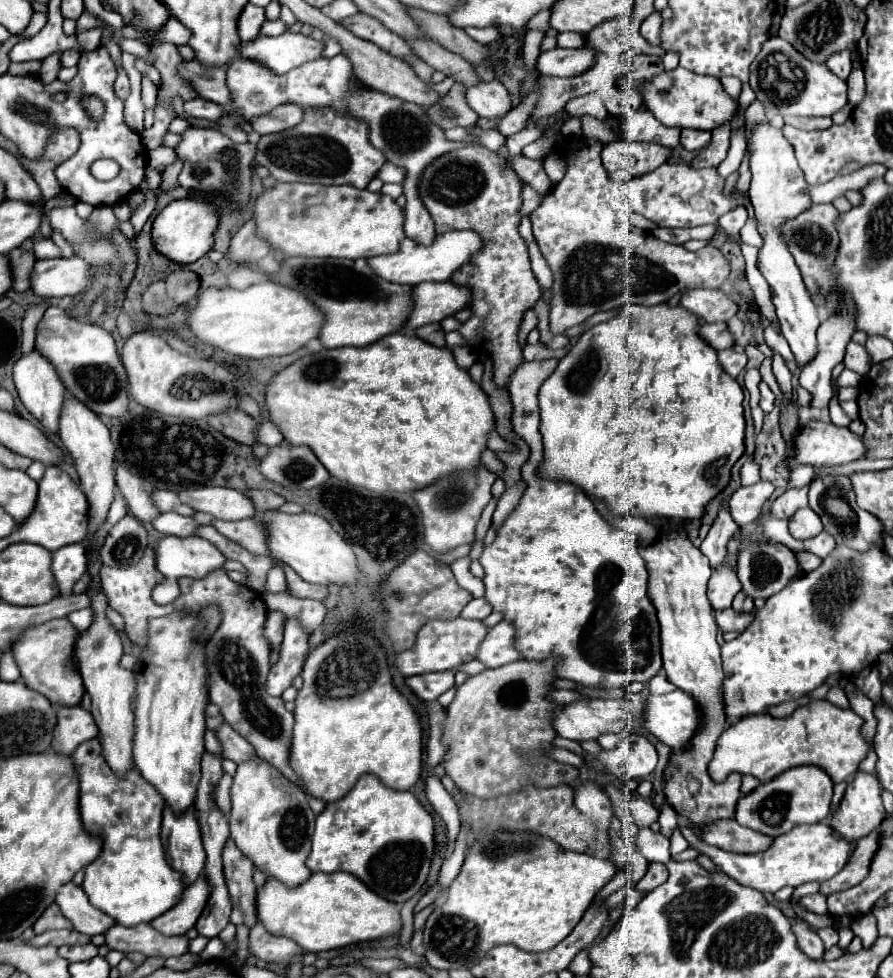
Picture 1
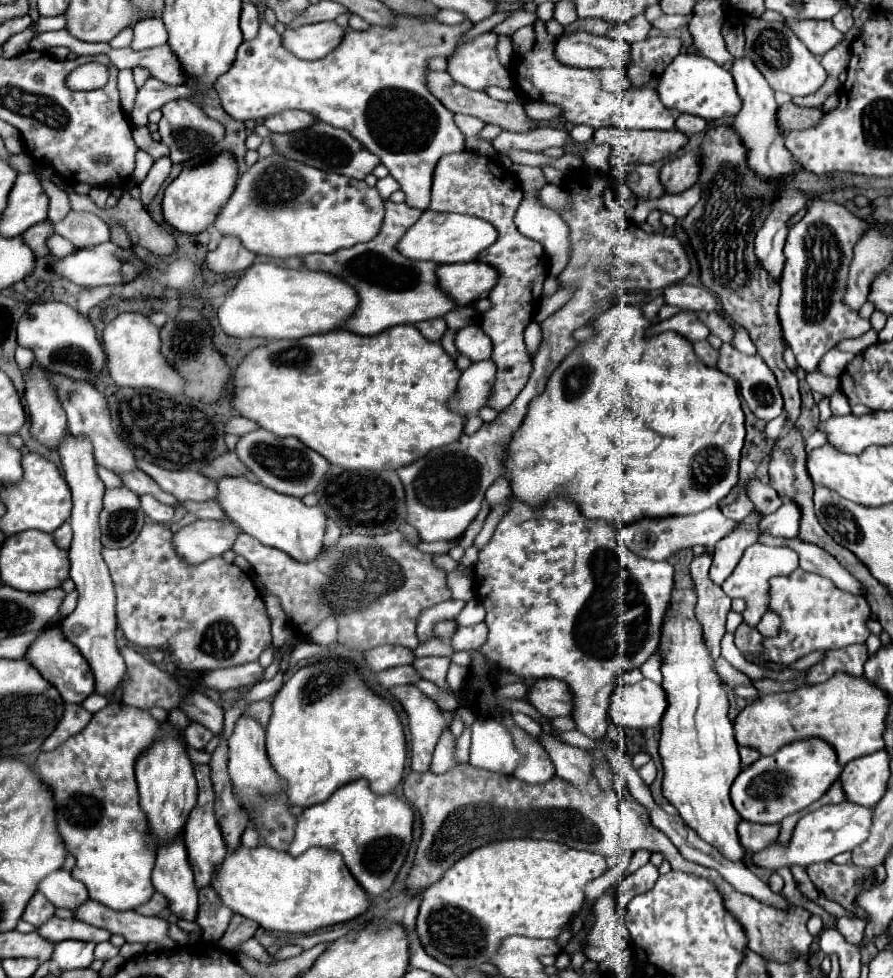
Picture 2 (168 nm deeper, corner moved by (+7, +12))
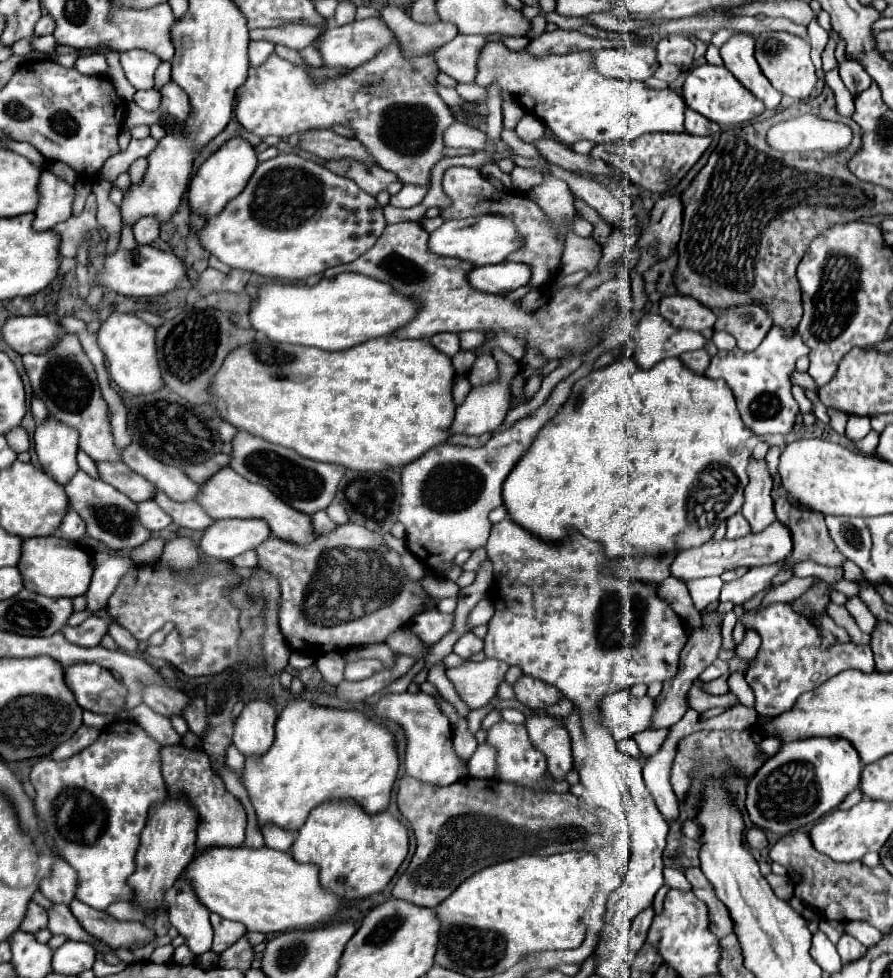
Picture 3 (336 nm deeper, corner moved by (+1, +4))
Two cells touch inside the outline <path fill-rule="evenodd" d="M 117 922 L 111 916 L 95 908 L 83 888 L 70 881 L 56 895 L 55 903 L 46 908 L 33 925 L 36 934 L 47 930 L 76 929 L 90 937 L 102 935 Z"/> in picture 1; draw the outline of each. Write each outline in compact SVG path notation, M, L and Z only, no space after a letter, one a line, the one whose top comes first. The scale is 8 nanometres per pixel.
M70 881L64 884L56 895L62 915L70 920L73 929L90 937L102 935L117 923L111 916L95 908L83 888Z
M52 903L36 920L33 925L33 931L36 934L42 934L47 932L47 930L55 929L73 929L73 925L70 920L66 919L66 916L62 915L58 904Z

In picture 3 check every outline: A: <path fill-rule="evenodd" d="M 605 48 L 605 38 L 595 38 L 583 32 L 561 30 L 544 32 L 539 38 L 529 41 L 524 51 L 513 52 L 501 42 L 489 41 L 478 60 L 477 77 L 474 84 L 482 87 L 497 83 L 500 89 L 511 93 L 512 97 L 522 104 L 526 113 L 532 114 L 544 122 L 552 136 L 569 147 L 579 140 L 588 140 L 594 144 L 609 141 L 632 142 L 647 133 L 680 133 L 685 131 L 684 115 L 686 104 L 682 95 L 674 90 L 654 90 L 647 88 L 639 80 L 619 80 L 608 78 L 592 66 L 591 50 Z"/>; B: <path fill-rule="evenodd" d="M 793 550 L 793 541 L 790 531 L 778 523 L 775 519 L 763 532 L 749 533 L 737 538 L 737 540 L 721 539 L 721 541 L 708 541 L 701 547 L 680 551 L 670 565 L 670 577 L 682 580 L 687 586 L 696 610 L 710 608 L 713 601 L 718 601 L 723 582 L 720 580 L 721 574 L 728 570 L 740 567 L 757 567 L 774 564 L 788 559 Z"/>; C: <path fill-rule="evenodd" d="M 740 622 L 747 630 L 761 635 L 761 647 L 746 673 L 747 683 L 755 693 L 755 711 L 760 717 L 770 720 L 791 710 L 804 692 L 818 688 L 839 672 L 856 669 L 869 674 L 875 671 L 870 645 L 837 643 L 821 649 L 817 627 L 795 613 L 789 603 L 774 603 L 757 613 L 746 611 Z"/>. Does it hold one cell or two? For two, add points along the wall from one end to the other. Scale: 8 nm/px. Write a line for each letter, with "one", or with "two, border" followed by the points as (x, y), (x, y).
A: two, border (524, 51), (529, 51), (538, 56), (549, 53), (569, 53), (584, 49), (590, 51)
B: two, border (719, 577), (716, 575), (708, 576), (704, 579), (695, 577), (685, 583)
C: one

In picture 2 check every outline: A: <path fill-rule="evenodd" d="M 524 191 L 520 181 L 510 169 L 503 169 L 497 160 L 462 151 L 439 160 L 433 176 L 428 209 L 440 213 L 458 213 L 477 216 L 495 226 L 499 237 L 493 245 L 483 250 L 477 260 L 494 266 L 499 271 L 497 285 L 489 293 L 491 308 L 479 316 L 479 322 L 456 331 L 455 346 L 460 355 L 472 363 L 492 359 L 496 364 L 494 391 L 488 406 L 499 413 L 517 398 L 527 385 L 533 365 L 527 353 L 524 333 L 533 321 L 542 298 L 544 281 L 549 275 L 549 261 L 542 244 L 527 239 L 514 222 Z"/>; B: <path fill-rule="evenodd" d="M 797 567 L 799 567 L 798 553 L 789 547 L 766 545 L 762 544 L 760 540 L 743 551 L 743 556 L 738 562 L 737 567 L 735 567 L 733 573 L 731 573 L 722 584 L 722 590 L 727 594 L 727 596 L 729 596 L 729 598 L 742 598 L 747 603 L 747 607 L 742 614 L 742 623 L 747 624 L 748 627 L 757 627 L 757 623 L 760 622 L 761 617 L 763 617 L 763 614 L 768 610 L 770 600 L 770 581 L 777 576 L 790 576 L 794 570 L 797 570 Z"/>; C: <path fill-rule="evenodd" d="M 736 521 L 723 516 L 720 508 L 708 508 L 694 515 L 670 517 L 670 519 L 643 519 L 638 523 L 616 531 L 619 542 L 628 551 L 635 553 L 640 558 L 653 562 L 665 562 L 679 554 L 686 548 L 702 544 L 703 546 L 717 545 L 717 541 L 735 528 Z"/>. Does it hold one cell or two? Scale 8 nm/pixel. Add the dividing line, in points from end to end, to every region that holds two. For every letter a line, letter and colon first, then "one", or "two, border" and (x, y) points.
A: two, border (478, 323), (490, 340), (492, 346), (491, 358)
B: one
C: one

